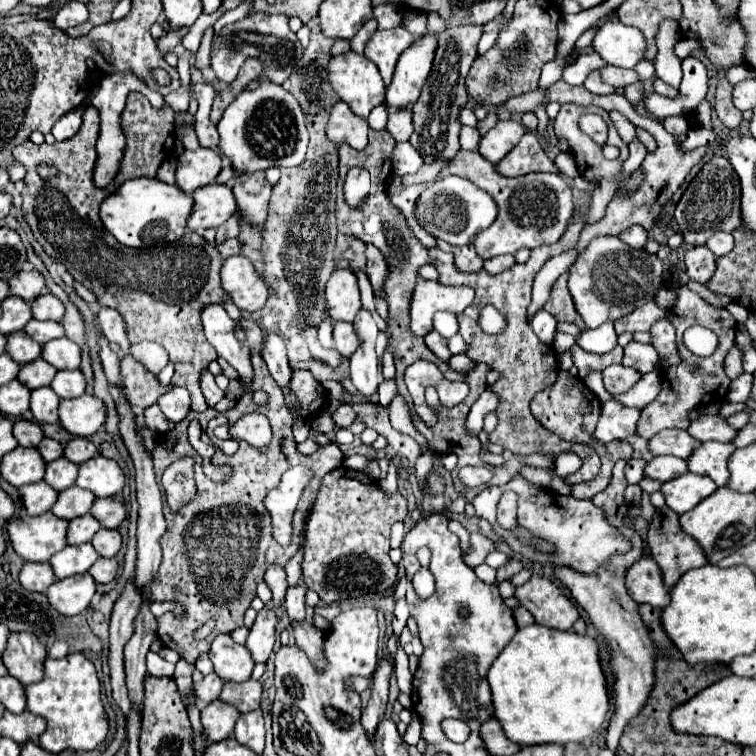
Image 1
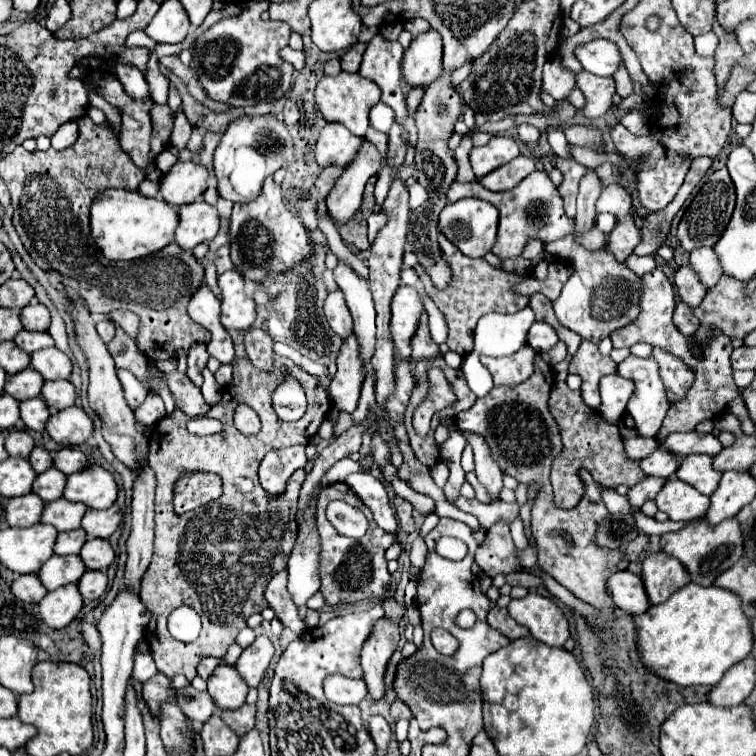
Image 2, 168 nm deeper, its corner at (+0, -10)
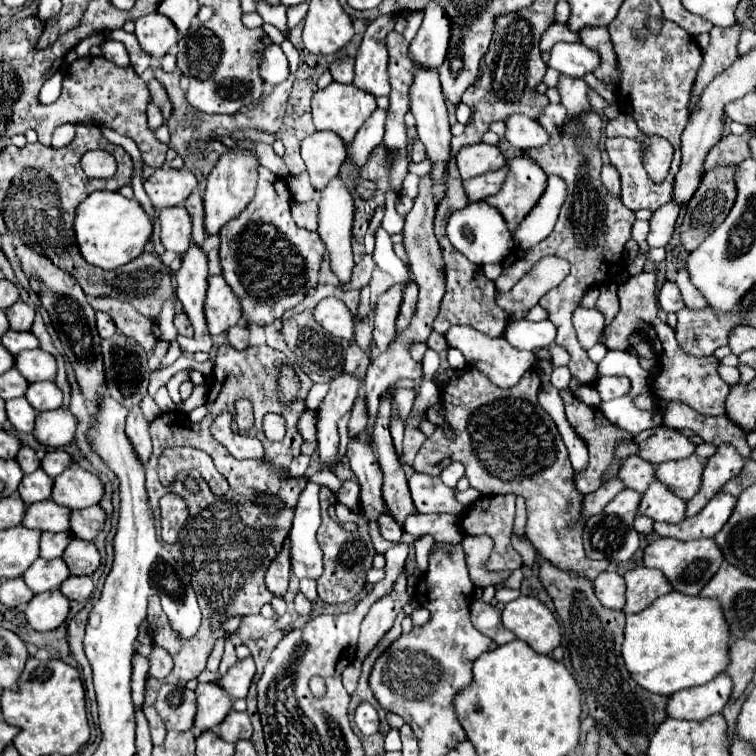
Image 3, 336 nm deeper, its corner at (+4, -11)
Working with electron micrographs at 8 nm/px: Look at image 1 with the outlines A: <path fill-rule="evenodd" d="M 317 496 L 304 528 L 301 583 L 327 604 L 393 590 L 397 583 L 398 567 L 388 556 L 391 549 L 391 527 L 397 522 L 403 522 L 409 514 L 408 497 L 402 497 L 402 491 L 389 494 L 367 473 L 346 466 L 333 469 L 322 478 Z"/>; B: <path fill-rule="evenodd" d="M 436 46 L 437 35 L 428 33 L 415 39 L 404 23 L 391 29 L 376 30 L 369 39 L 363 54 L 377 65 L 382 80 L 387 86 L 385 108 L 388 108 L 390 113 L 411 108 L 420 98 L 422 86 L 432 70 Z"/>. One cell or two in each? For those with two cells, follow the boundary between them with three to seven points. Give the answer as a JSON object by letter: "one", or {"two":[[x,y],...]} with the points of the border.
{"A":"one","B":{"two":[[415,39],[398,58],[388,86]]}}

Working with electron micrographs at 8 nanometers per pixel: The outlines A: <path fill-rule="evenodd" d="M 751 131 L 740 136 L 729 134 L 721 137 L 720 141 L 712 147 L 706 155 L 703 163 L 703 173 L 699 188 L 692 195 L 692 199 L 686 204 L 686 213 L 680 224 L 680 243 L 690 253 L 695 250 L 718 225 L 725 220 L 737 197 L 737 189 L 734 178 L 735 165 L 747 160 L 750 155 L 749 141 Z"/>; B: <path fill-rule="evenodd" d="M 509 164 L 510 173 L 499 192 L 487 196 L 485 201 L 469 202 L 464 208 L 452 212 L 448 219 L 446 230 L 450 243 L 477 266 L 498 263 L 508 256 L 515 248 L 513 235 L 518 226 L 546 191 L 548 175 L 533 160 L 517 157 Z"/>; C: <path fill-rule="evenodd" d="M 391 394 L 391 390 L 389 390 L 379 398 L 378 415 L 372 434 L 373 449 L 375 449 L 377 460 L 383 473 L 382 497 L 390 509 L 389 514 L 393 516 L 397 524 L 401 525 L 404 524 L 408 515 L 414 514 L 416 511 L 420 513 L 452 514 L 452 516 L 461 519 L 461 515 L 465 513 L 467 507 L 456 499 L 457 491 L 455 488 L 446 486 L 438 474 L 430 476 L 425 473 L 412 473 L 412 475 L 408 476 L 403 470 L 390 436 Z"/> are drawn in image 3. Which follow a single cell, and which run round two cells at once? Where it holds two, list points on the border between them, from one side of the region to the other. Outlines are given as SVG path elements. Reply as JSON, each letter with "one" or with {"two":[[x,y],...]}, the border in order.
{"A":{"two":[[734,165],[717,165],[702,174]]},"B":{"two":[[485,202],[492,205],[499,212],[507,225],[507,230],[512,235]]},"C":{"two":[[408,476],[408,492],[412,505],[416,510]]}}

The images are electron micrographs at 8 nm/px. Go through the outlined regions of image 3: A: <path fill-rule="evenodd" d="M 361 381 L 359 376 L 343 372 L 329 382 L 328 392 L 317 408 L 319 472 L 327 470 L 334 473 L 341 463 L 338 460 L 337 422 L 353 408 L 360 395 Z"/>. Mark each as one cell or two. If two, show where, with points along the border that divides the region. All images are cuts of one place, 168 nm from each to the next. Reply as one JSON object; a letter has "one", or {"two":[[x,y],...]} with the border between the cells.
{"A":"one"}

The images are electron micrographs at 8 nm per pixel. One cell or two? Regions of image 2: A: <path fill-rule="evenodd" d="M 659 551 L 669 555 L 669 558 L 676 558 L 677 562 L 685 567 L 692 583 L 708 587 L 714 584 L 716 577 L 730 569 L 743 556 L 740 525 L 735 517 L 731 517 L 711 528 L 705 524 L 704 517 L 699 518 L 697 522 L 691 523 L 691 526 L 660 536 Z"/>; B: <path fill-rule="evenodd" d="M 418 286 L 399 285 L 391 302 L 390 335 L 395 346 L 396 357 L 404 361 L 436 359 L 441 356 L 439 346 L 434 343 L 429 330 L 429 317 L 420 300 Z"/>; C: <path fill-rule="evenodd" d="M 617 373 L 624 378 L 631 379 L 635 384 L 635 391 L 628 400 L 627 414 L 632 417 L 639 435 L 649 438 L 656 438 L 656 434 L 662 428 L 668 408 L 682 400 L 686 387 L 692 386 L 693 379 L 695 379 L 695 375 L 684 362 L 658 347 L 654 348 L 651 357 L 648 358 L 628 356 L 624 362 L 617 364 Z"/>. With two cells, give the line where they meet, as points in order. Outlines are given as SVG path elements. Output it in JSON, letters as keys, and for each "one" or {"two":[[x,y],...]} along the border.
{"A":"one","B":{"two":[[424,312],[416,321],[415,330],[408,344],[411,359]]},"C":{"two":[[651,357],[656,362],[658,376],[664,387],[665,397],[670,405]]}}

